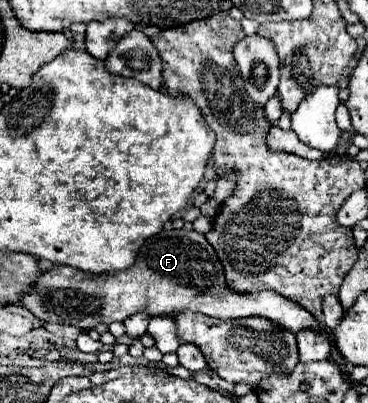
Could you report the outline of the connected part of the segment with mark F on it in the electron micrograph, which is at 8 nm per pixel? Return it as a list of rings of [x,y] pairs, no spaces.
[[[164,228],[160,234],[148,238],[136,262],[128,270],[90,276],[70,266],[54,266],[42,272],[38,280],[22,296],[20,304],[42,322],[72,324],[80,330],[92,330],[98,324],[124,322],[128,316],[146,312],[148,316],[170,316],[174,312],[192,310],[220,320],[234,318],[266,318],[278,326],[286,326],[292,334],[312,328],[322,332],[324,326],[300,304],[288,304],[288,298],[274,292],[258,292],[254,296],[236,294],[228,288],[222,262],[218,260],[212,244],[198,232]]]

